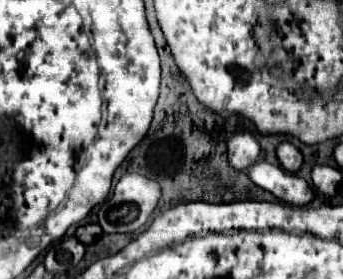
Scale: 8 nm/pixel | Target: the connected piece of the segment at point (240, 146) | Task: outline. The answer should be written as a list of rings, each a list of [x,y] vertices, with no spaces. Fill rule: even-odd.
[[[241,129],[229,139],[229,165],[235,171],[247,171],[251,163],[259,157],[259,143],[251,131]]]

